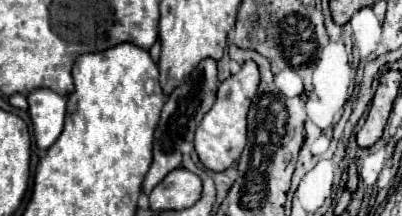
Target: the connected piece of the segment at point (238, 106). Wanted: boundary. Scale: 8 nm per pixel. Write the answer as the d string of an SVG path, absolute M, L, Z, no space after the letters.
M246 61L236 75L232 75L220 83L216 103L204 115L204 119L200 121L196 135L194 135L194 149L200 157L200 163L206 165L210 171L228 169L232 163L238 161L240 153L244 151L244 145L247 144L248 139L248 109L250 109L252 97L256 95L258 83L260 83L260 73L258 73L258 65L254 61Z

